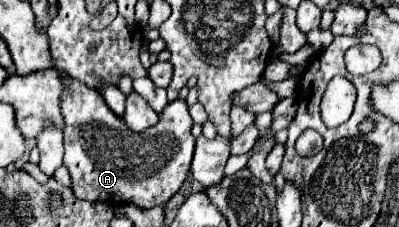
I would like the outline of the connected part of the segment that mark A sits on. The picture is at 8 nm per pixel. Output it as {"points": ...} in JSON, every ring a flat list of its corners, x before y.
{"points":[[64,75,62,79,64,93,60,97,60,111,64,113,64,167,70,171,74,195,86,201,108,201,116,205,134,203,142,209,166,203,182,187,190,171,194,137,190,133,192,117,188,113,188,105,184,101,168,103,160,113,160,121,152,129,144,133,134,133,120,117,116,117,108,109,98,91,88,89,84,83,70,79,68,75]]}

